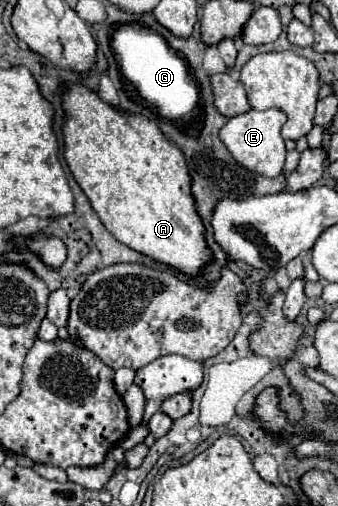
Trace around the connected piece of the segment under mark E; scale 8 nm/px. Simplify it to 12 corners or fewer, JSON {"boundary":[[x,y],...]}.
{"boundary":[[277,108],[229,118],[219,138],[241,166],[275,178],[285,162]]}

